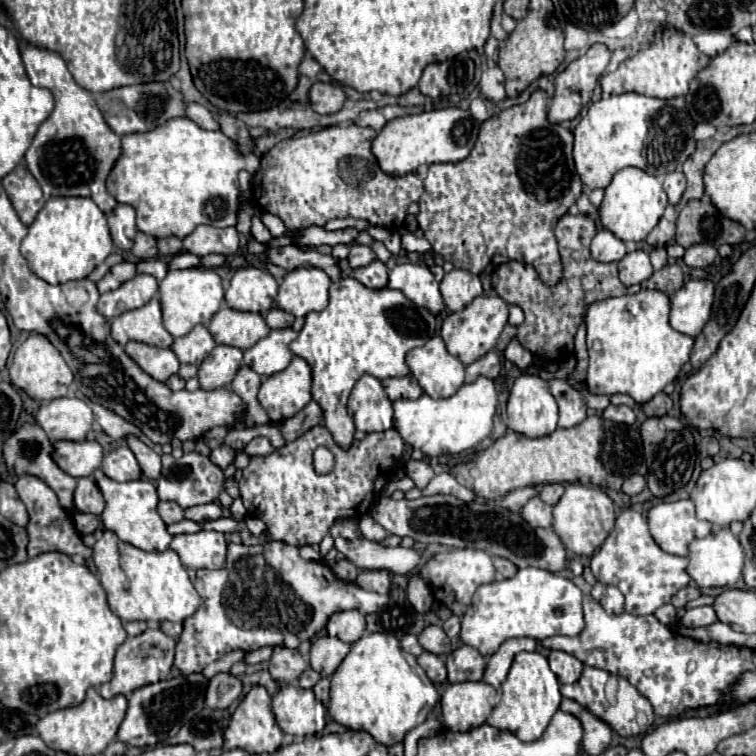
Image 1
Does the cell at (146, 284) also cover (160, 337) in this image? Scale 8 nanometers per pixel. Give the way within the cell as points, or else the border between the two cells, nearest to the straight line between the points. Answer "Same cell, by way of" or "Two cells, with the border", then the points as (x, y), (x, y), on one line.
Two cells, with the border (109, 321), (119, 317), (119, 315), (123, 315), (127, 311), (133, 311), (133, 309), (139, 309), (139, 307), (147, 305), (153, 297), (158, 296)

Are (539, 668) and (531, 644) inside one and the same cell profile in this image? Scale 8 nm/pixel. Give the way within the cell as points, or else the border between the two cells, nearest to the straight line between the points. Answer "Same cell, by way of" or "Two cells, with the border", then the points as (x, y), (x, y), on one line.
Two cells, with the border (499, 689), (507, 678), (509, 669), (513, 664), (513, 659), (519, 653), (539, 650)

